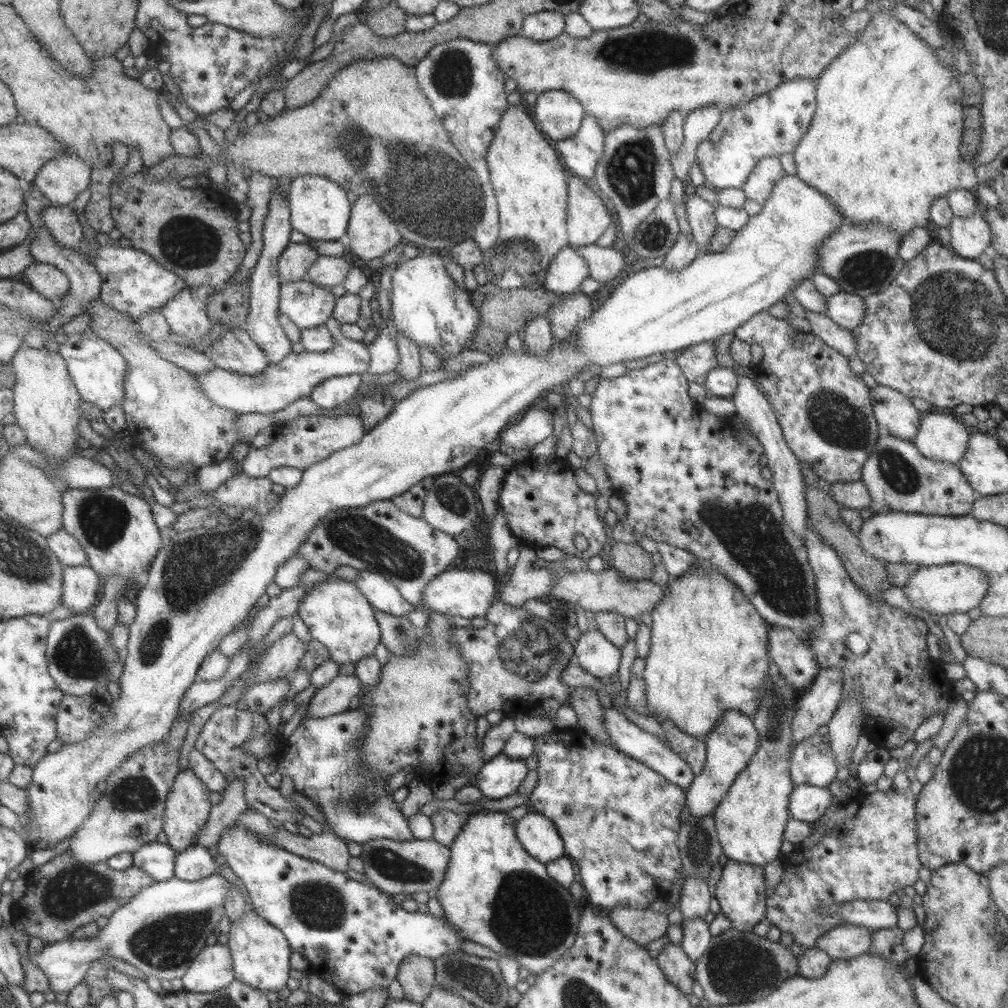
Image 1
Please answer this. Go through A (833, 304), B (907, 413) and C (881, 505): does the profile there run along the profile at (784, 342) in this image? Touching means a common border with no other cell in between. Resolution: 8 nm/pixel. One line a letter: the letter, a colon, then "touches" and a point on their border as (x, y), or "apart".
A: apart
B: touches (872, 413)
C: touches (867, 456)

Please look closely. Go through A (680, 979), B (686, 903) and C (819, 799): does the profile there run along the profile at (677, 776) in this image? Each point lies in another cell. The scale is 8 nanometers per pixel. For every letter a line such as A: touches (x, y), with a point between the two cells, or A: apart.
A: apart
B: apart
C: apart

